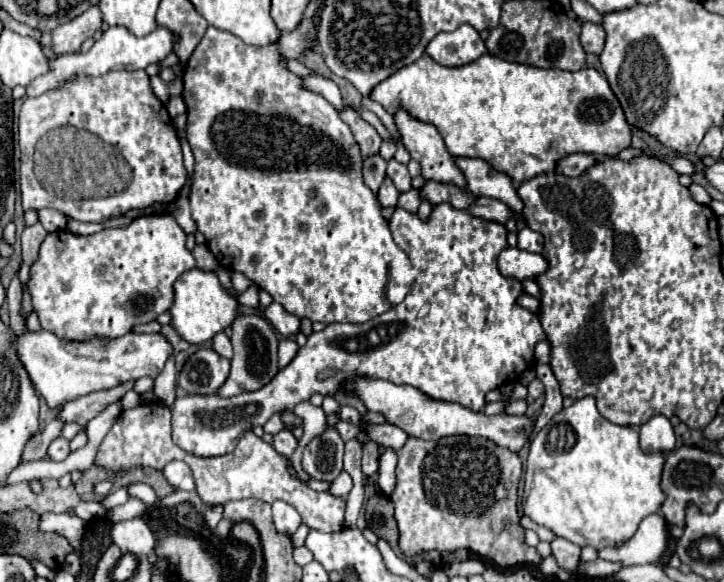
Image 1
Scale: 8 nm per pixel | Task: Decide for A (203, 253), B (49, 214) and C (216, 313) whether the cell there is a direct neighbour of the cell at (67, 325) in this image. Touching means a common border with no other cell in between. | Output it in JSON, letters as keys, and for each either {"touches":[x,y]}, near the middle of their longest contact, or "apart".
{"A":{"touches":[194,258]},"B":{"touches":[56,229]},"C":{"touches":[173,286]}}

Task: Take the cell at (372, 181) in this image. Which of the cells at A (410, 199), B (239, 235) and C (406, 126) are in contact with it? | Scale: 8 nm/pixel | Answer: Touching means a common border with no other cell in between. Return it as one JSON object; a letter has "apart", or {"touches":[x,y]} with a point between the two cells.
{"A":"apart","B":{"touches":[363,179]},"C":"apart"}

